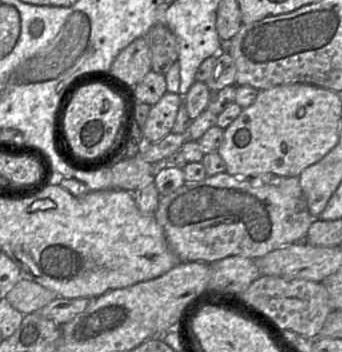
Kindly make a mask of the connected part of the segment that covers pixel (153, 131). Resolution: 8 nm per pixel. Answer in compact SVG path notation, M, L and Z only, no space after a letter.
M166 92L151 106L142 135L145 143L156 143L171 133L183 96Z

